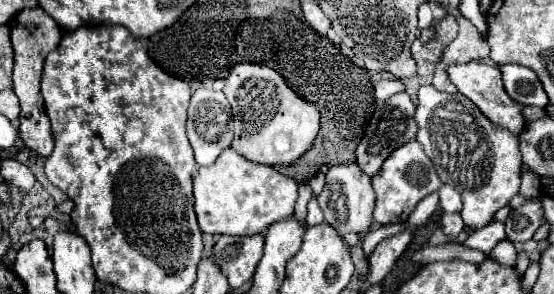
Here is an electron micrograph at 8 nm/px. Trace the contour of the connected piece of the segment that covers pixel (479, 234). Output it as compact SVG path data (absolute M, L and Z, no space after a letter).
M495 221L495 223L491 223L491 225L485 227L485 229L473 231L473 233L469 235L469 239L463 241L463 245L467 245L467 247L477 247L477 249L481 249L481 251L491 253L491 249L493 249L499 241L503 241L505 237L507 237L507 235L505 235L505 225L499 223L499 221Z

